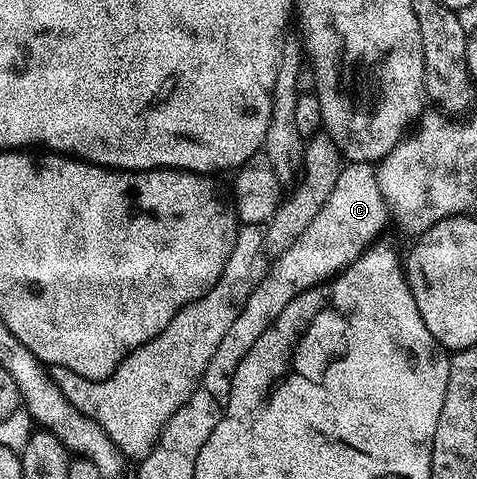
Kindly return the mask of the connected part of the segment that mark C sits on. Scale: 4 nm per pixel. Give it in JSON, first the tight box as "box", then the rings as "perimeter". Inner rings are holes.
{"box":[200,166,388,406],"perimeter":[[[370,166],[343,167],[320,214],[312,218],[308,230],[296,238],[293,246],[281,253],[275,259],[278,260],[275,264],[273,261],[269,265],[262,281],[252,290],[244,310],[240,310],[240,318],[228,326],[228,334],[224,334],[220,346],[216,346],[216,354],[212,354],[208,361],[200,387],[208,390],[208,394],[212,394],[218,404],[225,406],[228,394],[232,394],[232,374],[236,374],[236,366],[240,366],[244,354],[252,350],[256,338],[260,338],[260,334],[264,334],[264,330],[274,324],[275,318],[292,298],[307,292],[309,288],[315,288],[317,284],[333,280],[349,264],[356,262],[358,255],[381,237],[378,235],[386,224],[386,216],[388,205],[382,193],[379,173]]]}

